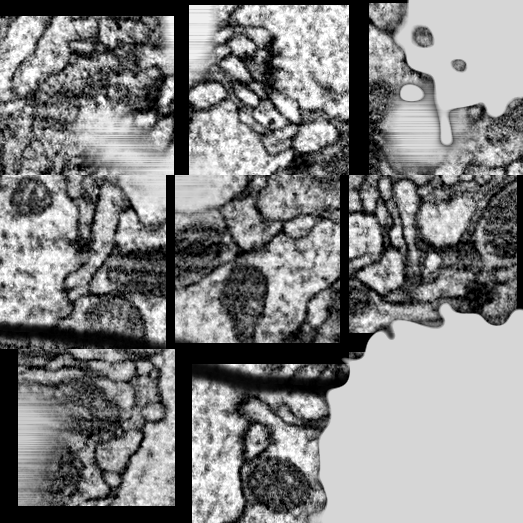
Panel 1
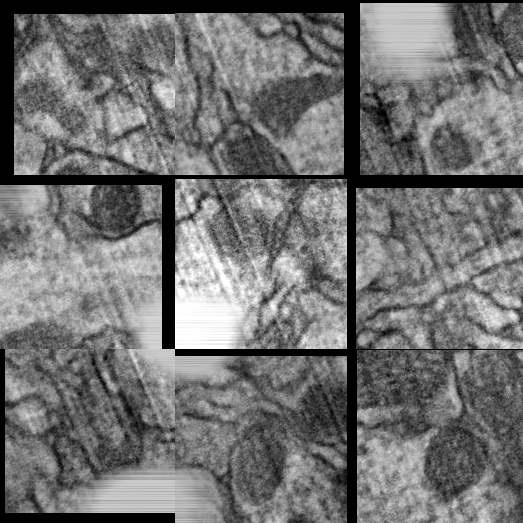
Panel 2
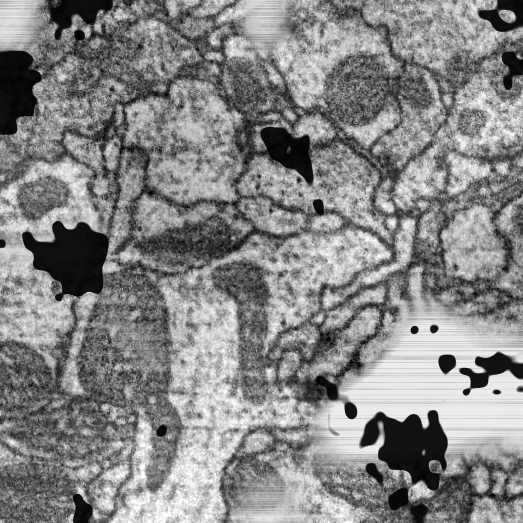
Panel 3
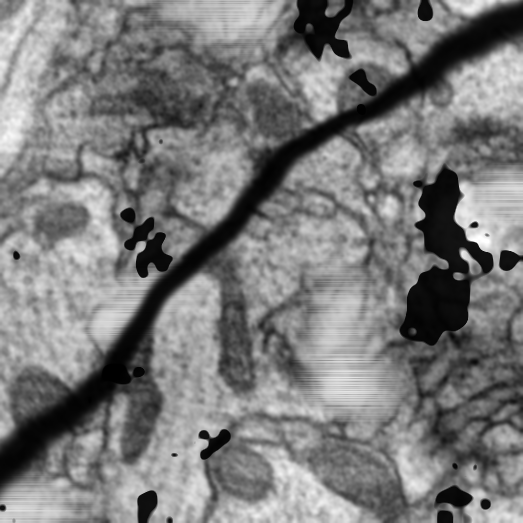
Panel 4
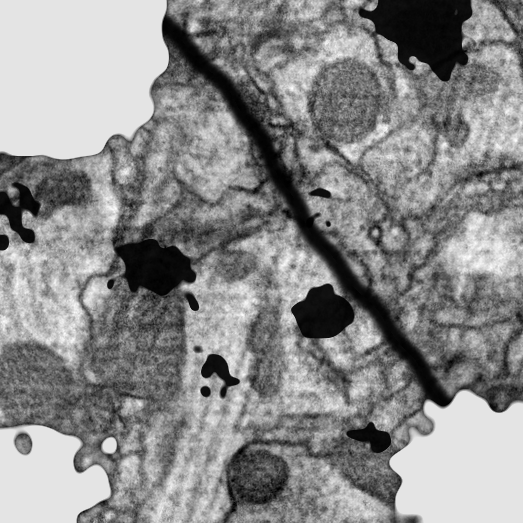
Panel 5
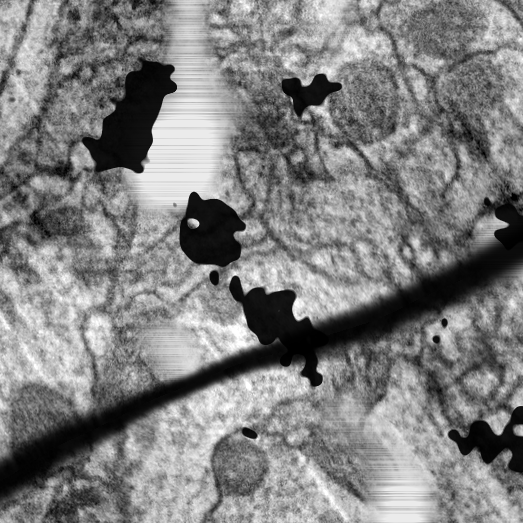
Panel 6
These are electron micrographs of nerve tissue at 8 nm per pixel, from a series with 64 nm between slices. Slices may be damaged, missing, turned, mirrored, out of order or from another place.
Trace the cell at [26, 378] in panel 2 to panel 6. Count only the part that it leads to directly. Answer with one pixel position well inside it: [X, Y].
[248, 0]

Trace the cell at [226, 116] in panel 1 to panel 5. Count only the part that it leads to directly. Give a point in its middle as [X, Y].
[217, 157]

